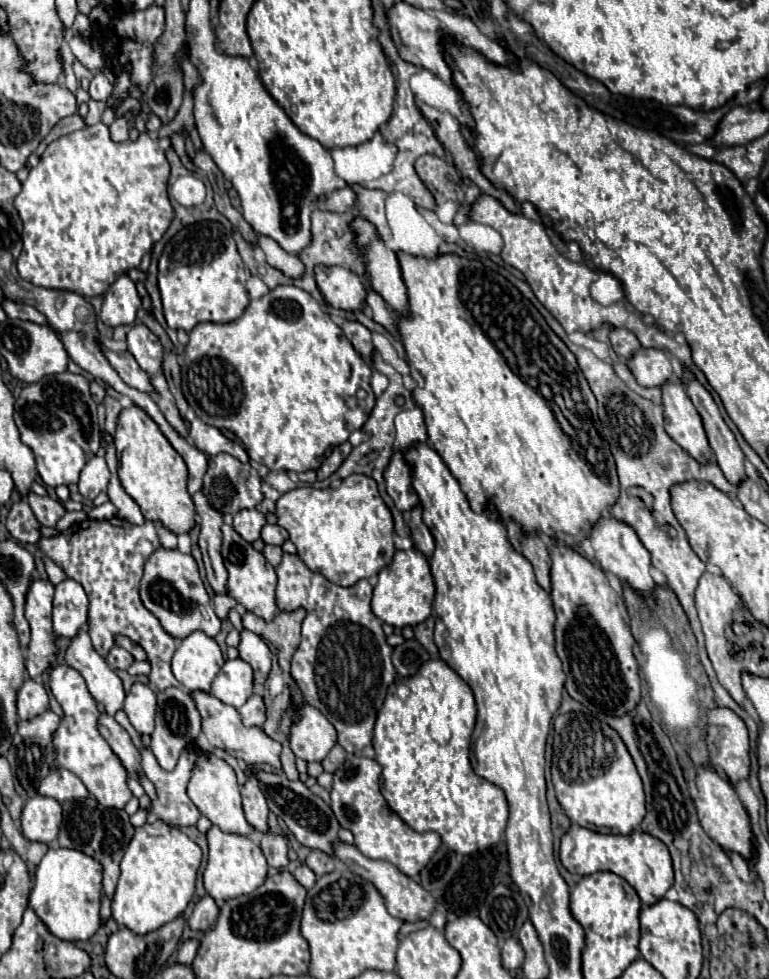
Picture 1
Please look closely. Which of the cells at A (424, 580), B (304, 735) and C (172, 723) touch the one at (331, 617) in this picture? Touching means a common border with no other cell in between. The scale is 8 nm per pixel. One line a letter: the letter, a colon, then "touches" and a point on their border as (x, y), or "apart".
A: touches (371, 607)
B: touches (324, 717)
C: apart

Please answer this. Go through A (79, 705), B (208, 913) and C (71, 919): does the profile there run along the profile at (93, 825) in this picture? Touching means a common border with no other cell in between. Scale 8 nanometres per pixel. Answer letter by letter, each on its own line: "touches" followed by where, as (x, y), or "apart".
A: touches (104, 805)
B: apart
C: touches (90, 857)

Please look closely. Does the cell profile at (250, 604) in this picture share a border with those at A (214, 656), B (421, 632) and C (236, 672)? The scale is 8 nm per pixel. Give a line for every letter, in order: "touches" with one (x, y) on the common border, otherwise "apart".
A: apart
B: apart
C: apart

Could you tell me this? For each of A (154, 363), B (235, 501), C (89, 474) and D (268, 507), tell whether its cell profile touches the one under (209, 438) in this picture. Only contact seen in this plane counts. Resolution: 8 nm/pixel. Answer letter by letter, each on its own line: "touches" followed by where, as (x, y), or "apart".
A: apart
B: touches (230, 455)
C: apart
D: apart

